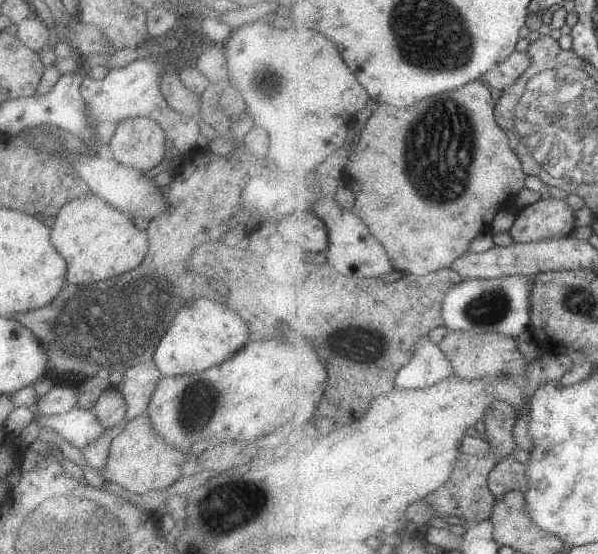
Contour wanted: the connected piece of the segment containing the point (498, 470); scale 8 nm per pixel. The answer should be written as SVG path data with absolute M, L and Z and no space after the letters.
M514 458L503 460L490 473L490 488L498 500L508 492L528 492L528 484L530 480L526 474L526 466L522 462L516 462Z

